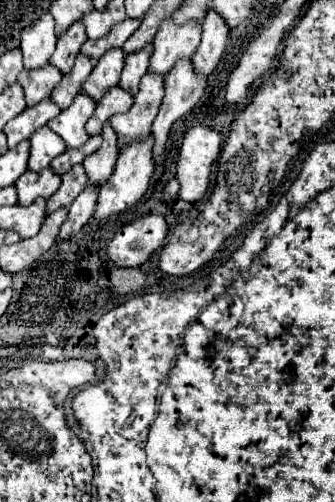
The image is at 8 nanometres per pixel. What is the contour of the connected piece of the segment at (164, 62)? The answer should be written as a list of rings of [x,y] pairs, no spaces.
[[[165,21],[163,29],[153,39],[153,57],[151,57],[151,73],[167,77],[177,61],[191,61],[201,41],[201,25],[177,25],[173,21]]]

